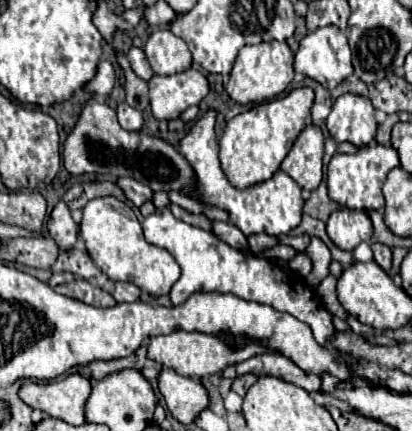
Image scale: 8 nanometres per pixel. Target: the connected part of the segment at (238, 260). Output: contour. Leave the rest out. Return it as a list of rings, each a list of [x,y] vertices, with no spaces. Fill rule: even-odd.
[[[160,208],[154,214],[146,216],[142,228],[144,228],[144,238],[150,244],[168,250],[182,268],[180,280],[170,290],[174,306],[186,302],[188,296],[194,292],[232,292],[242,300],[270,304],[272,308],[288,312],[300,322],[306,322],[312,328],[318,344],[322,344],[322,338],[328,338],[328,334],[334,334],[332,314],[320,302],[316,302],[314,290],[306,284],[300,284],[304,282],[300,276],[292,276],[290,270],[280,268],[272,260],[256,258],[250,252],[234,250],[222,240],[218,240],[212,232],[176,220],[168,208]]]

